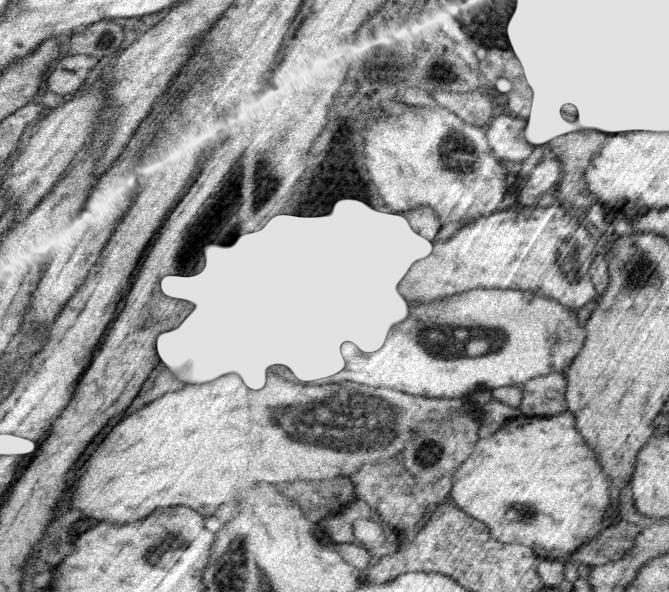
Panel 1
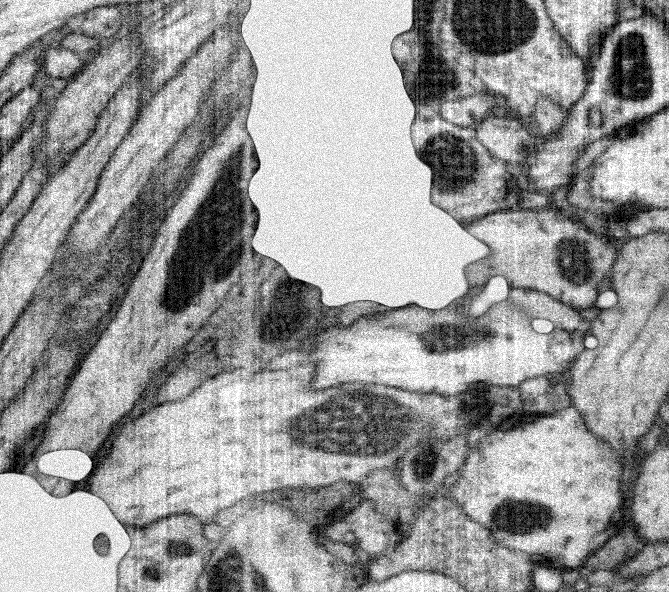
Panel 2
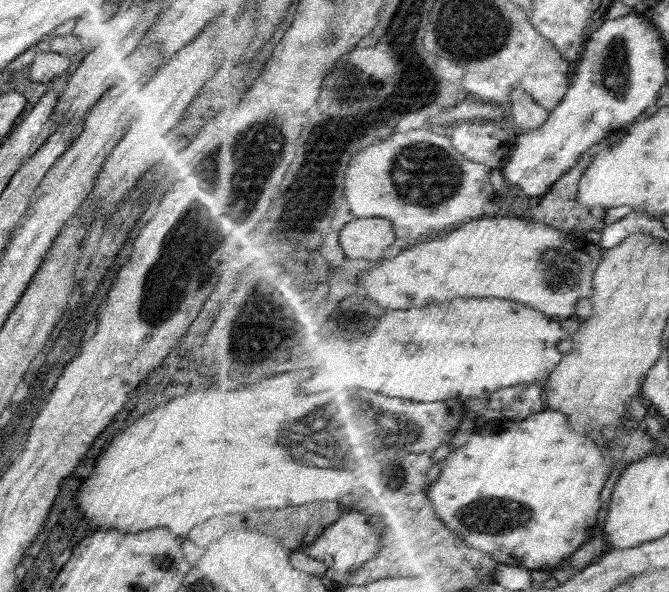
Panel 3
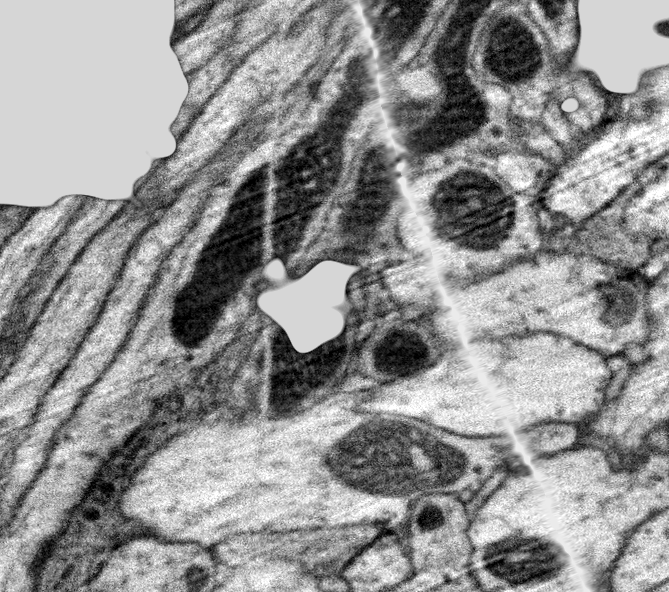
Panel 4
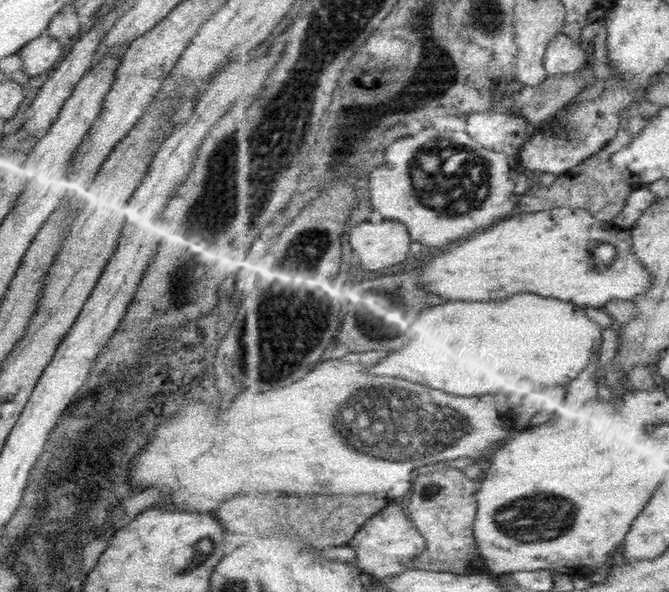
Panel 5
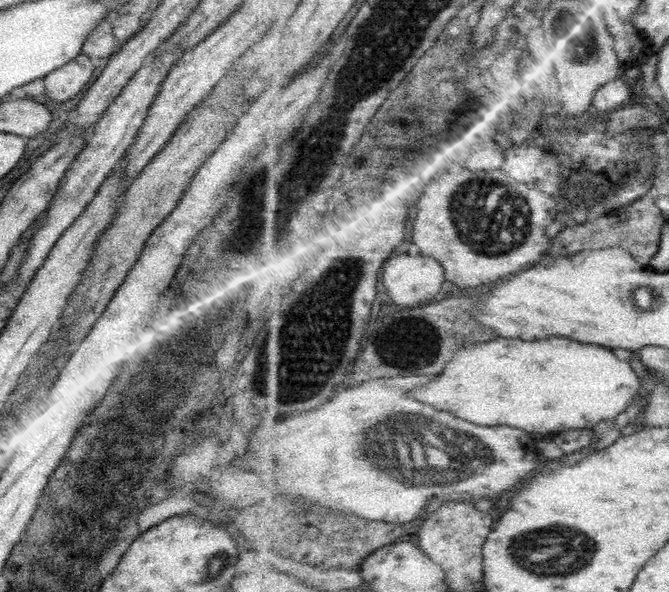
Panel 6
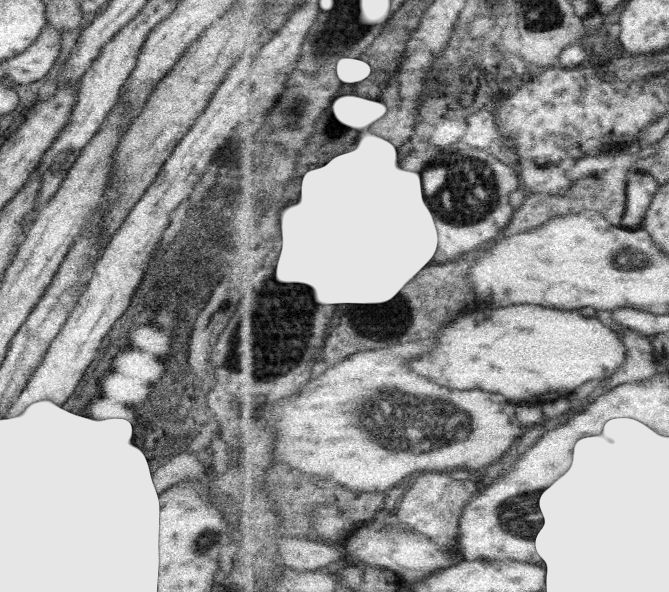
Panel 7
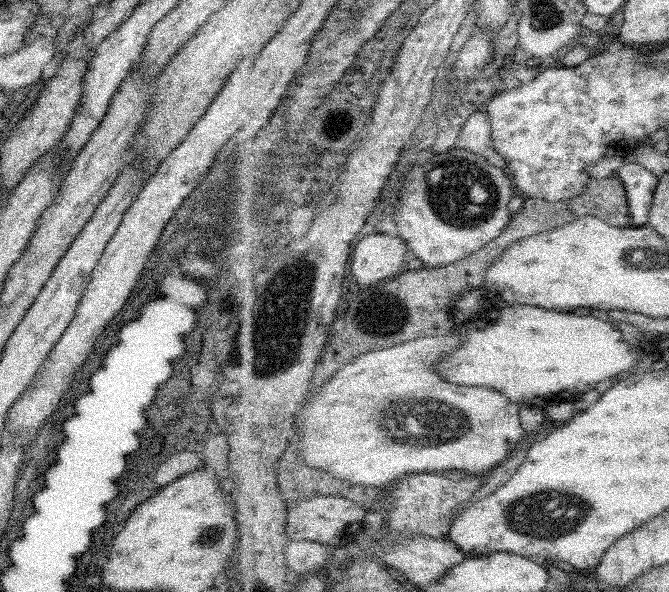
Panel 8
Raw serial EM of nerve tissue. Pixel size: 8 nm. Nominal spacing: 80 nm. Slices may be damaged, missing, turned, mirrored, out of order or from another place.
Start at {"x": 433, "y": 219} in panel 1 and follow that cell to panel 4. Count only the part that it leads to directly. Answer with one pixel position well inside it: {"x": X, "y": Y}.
{"x": 417, "y": 282}

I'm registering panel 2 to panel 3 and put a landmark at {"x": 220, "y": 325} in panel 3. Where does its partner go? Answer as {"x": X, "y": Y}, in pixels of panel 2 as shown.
{"x": 242, "y": 315}

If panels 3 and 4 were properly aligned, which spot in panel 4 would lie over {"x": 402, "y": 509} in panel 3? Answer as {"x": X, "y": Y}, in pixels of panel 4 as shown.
{"x": 438, "y": 543}

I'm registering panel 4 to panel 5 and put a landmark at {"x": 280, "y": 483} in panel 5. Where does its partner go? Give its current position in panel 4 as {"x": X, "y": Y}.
{"x": 278, "y": 518}

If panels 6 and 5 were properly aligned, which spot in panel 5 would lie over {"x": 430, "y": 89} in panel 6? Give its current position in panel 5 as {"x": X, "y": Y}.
{"x": 396, "y": 48}

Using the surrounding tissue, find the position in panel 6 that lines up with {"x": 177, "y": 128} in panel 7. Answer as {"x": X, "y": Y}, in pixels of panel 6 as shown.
{"x": 203, "y": 155}

